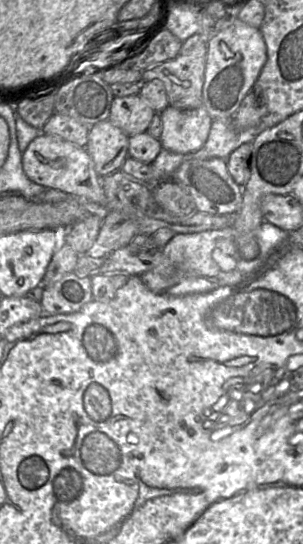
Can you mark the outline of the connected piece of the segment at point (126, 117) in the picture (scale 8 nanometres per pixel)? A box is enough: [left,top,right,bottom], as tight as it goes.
[108,94,156,137]

